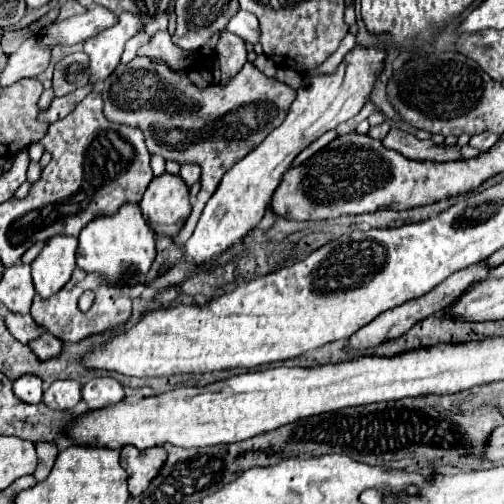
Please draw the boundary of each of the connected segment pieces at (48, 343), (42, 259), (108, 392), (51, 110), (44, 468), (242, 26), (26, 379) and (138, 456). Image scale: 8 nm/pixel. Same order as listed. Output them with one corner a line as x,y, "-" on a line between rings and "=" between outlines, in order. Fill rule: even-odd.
46,333
38,339
34,339
30,343
30,349
40,357
40,359
52,359
58,357
62,353
62,341
58,341
58,337
=
62,235
52,237
42,253
32,261
32,279
42,299
58,293
76,269
76,239
=
94,377
82,387
82,399
86,401
88,409
96,411
120,403
124,399
124,389
112,377
=
86,85
86,87
76,89
74,93
70,93
70,95
66,95
66,97
54,97
52,103
50,103
50,107
46,107
46,109
40,111
38,121
54,123
54,121
66,117
66,115
68,115
68,113
70,113
70,111
72,111
72,109
74,109
90,91
92,91
92,87
=
40,441
40,443
36,443
36,453
38,453
38,467
34,471
34,477
36,477
36,481
44,481
52,471
52,465
58,455
58,447
54,443
=
240,9
240,11
230,19
230,23
228,23
226,29
228,29
230,33
236,33
236,35
240,35
242,39
250,41
252,45
258,43
258,37
260,37
260,33
258,33
258,17
254,17
252,13
246,13
246,11
=
22,375
14,381
14,393
18,399
26,403
40,403
42,401
42,379
34,375
=
132,445
122,447
120,465
128,473
130,495
140,495
150,485
150,481
158,475
164,461
166,461
164,447
150,447
142,451

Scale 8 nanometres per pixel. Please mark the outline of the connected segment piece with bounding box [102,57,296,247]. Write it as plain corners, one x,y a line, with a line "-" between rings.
134,57
130,63
120,63
112,73
112,83
110,77
102,83
104,115
108,121
142,129
146,147
152,155
162,155
166,161
178,161
180,165
200,165
202,169
200,193
192,213
182,231
174,237
180,247
190,239
222,175
282,123
294,95
296,91
290,85
266,77
250,61
246,61
226,85
208,85
208,89
194,87
194,83
186,79
186,73
178,73
166,63
152,61
150,57

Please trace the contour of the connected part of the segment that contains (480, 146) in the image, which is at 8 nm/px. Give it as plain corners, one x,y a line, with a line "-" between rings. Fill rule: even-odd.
480,133
480,135
472,135
470,137
470,147
476,147
478,151
488,151
500,137
494,133

